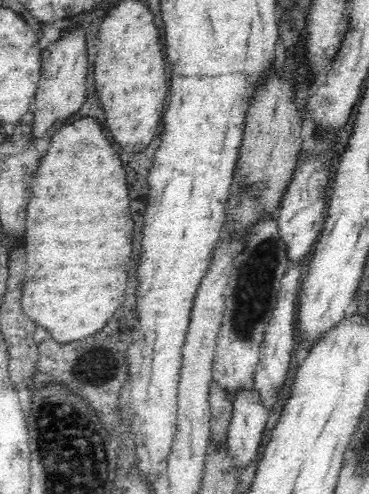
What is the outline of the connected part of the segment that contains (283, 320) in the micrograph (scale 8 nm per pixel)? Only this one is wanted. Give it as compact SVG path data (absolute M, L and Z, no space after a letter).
M293 264L287 266L287 272L281 280L281 289L279 298L277 298L277 308L273 310L273 318L266 326L266 334L261 345L261 352L259 364L257 364L256 372L254 374L254 391L258 396L258 403L266 412L273 412L275 404L279 402L279 392L287 382L289 376L289 362L293 358L295 352L295 334L297 334L297 327L295 328L295 316L297 316L297 296L300 294L299 276L301 276L301 264Z

